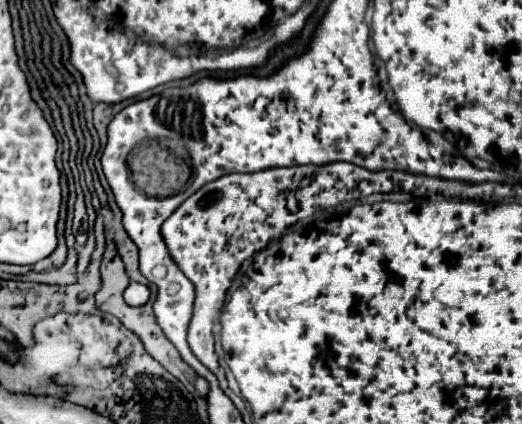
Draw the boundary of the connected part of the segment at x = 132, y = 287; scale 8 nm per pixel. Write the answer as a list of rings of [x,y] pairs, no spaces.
[[[131,282],[131,284],[127,286],[123,298],[125,298],[125,302],[127,302],[129,306],[143,306],[143,304],[147,304],[149,296],[151,296],[151,292],[149,292],[147,286],[137,284],[137,282]]]

